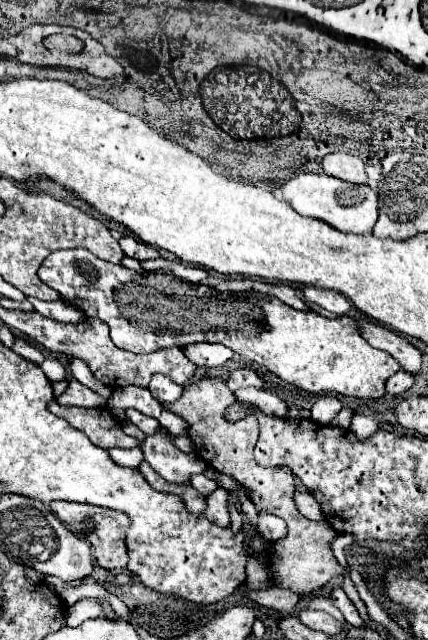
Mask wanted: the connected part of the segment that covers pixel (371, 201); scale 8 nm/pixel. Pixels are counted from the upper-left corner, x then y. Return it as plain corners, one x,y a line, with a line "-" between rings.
297,174
279,186
283,200
301,216
325,220
333,228
349,234
369,234
377,222
377,194
369,186
337,180
329,174

